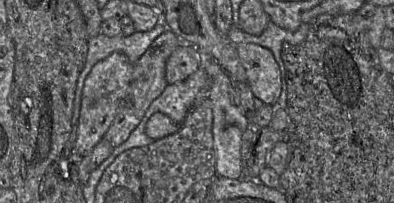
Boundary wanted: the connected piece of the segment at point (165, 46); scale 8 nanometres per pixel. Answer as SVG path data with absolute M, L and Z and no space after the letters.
M165 29L149 46L135 64L133 80L127 90L126 98L121 102L118 112L104 135L113 148L118 147L130 136L131 132L141 123L150 104L159 97L168 86L166 80L166 63L170 55L183 43L172 31Z

